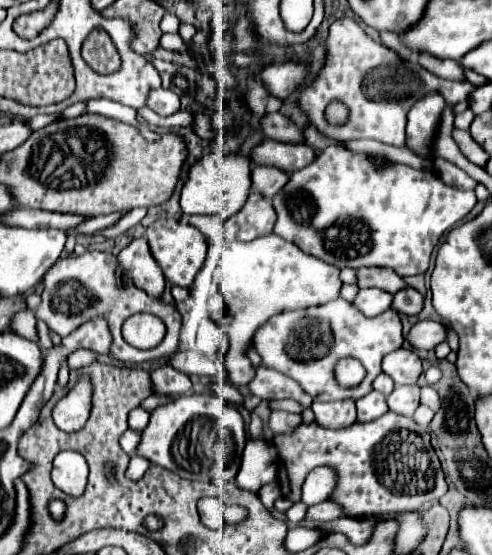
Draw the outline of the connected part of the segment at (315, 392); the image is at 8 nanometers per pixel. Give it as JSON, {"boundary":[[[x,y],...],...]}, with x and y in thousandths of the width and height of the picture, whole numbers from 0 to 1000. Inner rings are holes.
{"boundary":[[[679,539],[679,542],[671,542],[671,546],[663,546],[646,557],[614,557],[614,560],[598,560],[598,564],[573,564],[573,568],[549,575],[545,586],[524,593],[524,600],[516,607],[516,625],[520,625],[524,640],[533,643],[537,661],[557,665],[565,672],[577,672],[581,679],[610,690],[610,697],[634,715],[634,723],[659,719],[663,726],[667,723],[695,723],[695,719],[728,723],[732,715],[752,708],[760,679],[776,668],[772,658],[776,658],[780,640],[813,629],[817,618],[821,618],[817,578],[813,578],[813,568],[801,557],[789,557],[789,560],[780,560],[764,571],[736,571],[736,564],[728,564],[728,557],[720,557],[720,550],[699,542],[699,539]],[[687,643],[724,643],[744,661],[748,672],[744,672],[736,694],[728,694],[728,701],[695,701],[679,686],[671,658],[679,658],[679,650],[687,650]]]}

